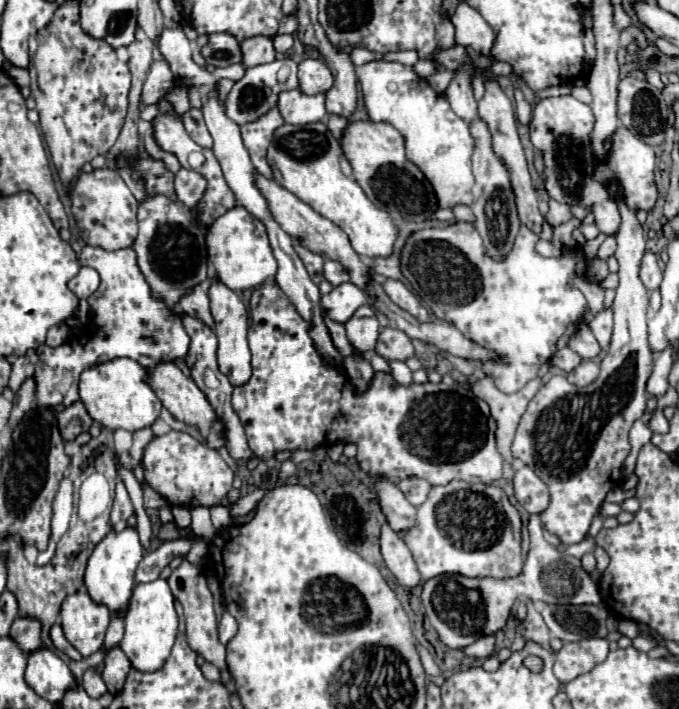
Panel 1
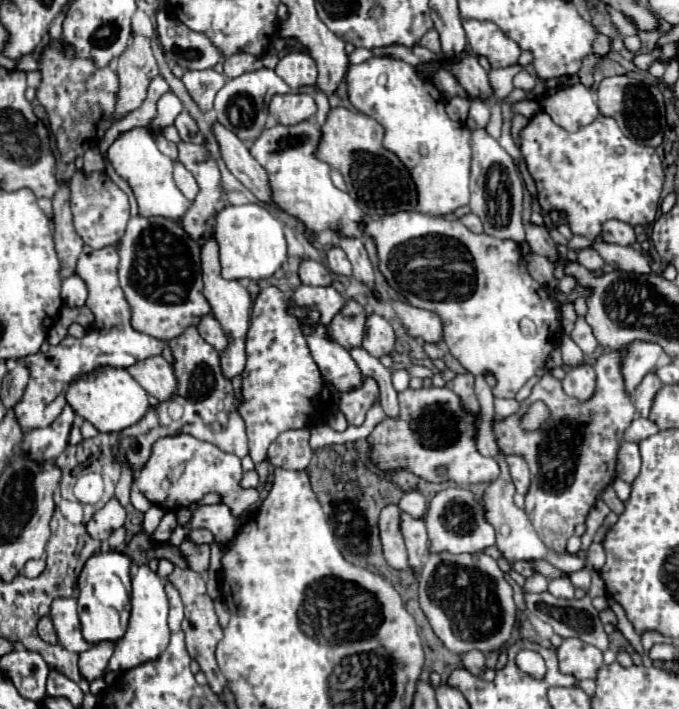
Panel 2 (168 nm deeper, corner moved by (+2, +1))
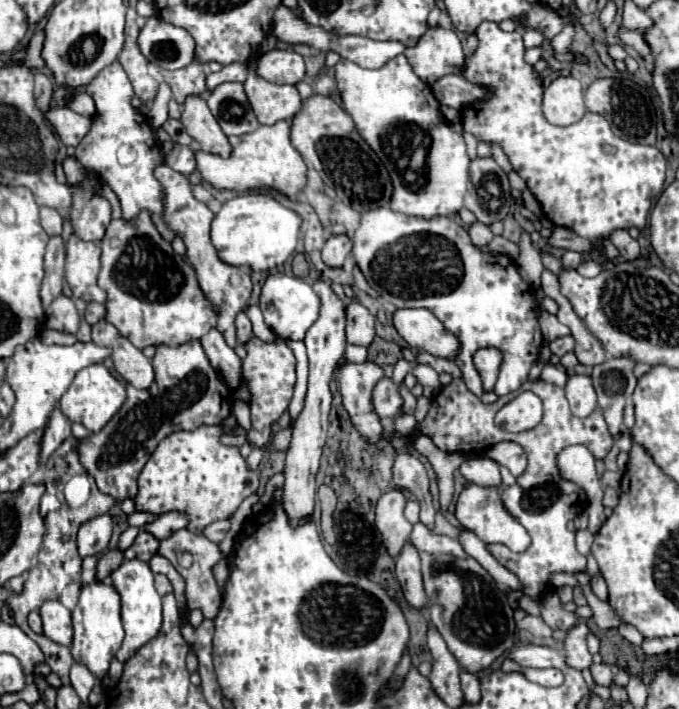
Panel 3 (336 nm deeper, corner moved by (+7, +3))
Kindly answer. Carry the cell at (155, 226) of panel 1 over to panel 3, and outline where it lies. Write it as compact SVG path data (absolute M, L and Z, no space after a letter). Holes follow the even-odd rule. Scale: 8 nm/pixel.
M117 219L109 223L107 233L101 239L101 271L97 283L107 293L105 319L113 323L119 329L119 333L127 337L137 349L143 349L147 345L179 347L187 341L201 339L217 323L217 309L201 291L193 267L189 265L187 259L179 257L173 251L171 243L157 233L151 221L143 223L143 237L133 221Z

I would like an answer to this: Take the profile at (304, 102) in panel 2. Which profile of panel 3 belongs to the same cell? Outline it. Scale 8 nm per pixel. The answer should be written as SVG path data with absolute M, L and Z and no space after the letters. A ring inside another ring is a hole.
M253 57L249 64L249 77L243 83L253 113L259 123L273 125L281 119L289 121L297 109L301 109L301 97L295 85L277 85L265 81L256 73L257 57Z

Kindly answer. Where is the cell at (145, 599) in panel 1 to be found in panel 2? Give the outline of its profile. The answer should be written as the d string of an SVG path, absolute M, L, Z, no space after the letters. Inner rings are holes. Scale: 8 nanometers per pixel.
M140 565L138 573L132 575L132 611L124 637L118 639L116 651L110 659L108 669L112 671L128 671L148 661L156 661L170 643L168 629L168 597L164 591L164 581L148 567Z

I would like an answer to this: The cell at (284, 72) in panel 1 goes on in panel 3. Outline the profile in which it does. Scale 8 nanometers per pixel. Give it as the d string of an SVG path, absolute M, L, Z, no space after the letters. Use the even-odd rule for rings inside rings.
M223 83L207 99L211 113L225 135L245 135L259 127L243 91L243 83Z

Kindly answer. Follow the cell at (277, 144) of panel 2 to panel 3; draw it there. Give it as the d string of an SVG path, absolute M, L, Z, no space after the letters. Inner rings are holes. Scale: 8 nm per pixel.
M277 121L275 125L259 125L255 131L245 133L241 137L229 137L231 143L231 155L225 159L215 153L207 151L195 151L197 171L201 173L201 179L215 189L231 189L231 191L249 191L249 189L261 189L261 187L273 187L281 193L285 193L291 199L297 199L297 193L305 187L305 173L307 165L293 149L289 141L289 123Z

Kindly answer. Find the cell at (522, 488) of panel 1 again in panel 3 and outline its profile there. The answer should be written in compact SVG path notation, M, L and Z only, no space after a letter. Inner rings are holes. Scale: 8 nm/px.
M501 441L497 445L493 445L487 451L487 457L491 457L493 461L497 461L499 465L505 465L513 477L523 475L525 467L527 467L527 455L523 451L523 447L519 443L511 443L511 441Z

